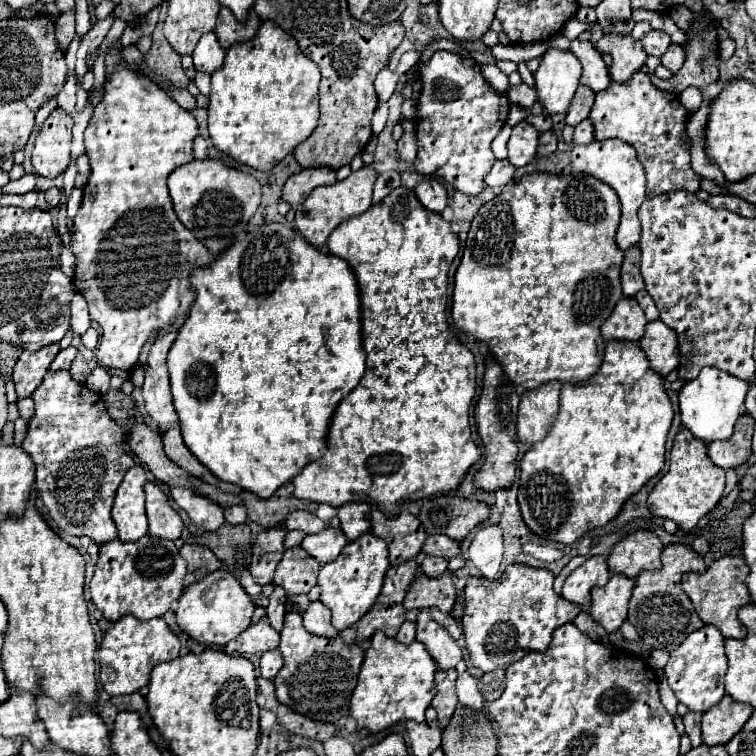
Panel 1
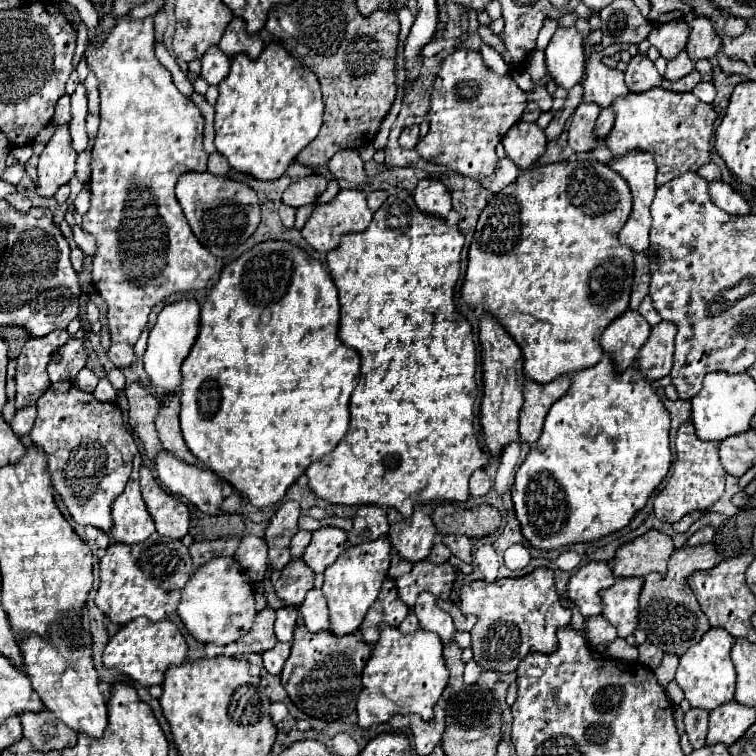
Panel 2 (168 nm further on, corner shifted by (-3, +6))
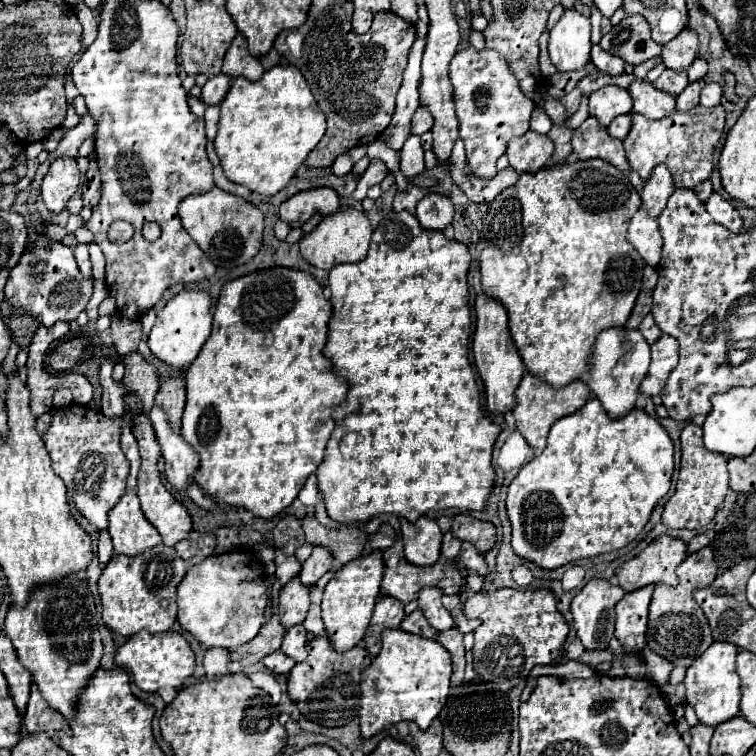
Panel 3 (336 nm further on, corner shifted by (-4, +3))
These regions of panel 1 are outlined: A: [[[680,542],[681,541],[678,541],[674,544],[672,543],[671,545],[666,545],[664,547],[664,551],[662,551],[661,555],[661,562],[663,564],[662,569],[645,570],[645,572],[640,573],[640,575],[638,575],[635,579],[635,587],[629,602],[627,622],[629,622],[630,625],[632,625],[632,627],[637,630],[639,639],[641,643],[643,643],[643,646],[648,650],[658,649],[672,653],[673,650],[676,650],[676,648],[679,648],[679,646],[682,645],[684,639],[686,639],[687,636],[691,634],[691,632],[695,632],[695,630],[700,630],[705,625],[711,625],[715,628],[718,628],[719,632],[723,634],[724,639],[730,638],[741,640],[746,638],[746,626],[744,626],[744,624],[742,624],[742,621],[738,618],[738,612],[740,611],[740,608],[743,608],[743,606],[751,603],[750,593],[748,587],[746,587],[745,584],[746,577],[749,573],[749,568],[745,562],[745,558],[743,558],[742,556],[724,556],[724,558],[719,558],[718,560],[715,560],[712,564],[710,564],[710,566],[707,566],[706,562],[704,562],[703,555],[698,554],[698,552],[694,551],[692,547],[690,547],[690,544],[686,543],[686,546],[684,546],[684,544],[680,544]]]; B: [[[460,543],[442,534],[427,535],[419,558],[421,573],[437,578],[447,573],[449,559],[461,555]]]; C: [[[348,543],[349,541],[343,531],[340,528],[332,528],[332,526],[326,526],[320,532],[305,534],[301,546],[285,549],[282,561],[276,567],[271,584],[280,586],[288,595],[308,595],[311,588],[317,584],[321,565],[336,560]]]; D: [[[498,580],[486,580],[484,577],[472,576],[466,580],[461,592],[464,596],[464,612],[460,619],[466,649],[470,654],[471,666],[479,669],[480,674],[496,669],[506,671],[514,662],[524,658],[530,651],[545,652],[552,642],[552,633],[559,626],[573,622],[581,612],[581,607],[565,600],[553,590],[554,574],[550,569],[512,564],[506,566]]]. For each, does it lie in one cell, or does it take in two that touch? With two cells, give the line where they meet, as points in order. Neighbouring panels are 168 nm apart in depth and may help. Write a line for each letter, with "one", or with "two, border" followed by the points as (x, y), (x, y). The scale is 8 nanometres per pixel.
A: two, border (708, 566), (700, 572), (689, 572), (680, 581), (683, 591), (704, 625)
B: two, border (421, 556), (423, 554), (431, 554), (448, 559)
C: two, border (300, 547), (310, 555), (321, 564)
D: one

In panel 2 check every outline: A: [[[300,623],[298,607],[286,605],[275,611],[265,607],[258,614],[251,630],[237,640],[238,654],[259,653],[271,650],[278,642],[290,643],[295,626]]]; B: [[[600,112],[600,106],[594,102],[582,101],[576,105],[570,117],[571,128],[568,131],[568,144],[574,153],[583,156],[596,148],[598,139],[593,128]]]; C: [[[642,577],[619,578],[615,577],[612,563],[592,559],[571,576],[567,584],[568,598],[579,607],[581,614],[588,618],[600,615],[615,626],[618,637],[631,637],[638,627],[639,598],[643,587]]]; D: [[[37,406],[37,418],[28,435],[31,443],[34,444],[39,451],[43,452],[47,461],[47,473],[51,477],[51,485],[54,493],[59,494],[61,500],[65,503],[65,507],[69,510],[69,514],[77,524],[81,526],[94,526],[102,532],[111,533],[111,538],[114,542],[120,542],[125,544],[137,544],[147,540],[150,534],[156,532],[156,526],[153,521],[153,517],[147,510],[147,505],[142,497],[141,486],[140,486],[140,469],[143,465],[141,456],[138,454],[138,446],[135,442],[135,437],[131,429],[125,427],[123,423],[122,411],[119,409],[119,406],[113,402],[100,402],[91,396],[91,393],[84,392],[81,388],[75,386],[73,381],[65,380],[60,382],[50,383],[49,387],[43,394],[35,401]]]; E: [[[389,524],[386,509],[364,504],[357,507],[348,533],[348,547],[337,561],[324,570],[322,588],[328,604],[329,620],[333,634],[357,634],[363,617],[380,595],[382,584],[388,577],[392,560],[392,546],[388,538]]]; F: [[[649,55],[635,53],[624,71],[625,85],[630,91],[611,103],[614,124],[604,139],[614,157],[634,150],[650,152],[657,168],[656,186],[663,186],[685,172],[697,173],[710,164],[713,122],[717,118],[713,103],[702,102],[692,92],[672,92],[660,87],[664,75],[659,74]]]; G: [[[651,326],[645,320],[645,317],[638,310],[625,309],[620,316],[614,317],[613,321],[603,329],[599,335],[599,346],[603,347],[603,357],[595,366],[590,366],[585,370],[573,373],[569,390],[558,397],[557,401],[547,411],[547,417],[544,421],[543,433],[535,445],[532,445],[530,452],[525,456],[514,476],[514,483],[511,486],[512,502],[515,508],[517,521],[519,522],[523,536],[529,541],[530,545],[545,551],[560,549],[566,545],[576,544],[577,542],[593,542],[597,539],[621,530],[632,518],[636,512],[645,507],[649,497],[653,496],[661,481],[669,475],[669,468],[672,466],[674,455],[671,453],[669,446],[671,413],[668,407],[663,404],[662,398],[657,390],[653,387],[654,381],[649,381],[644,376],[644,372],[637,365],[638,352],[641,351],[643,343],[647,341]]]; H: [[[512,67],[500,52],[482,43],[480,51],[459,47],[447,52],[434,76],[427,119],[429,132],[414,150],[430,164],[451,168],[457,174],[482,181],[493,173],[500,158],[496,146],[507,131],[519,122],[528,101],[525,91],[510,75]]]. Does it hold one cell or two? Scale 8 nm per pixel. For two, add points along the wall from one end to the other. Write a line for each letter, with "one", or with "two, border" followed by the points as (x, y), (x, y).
A: two, border (276, 611), (273, 631), (278, 641)
B: one
C: two, border (616, 577), (611, 586), (605, 587), (598, 592), (601, 601), (600, 615)
D: two, border (138, 454), (133, 459), (130, 476), (124, 488), (112, 504), (111, 532)
E: two, border (387, 535), (384, 534), (349, 546)
F: two, border (659, 87), (654, 86), (645, 91), (630, 92)
G: two, border (604, 353), (606, 352), (621, 370), (635, 363)
H: two, border (480, 51), (482, 61), (490, 69), (500, 75), (509, 74)

